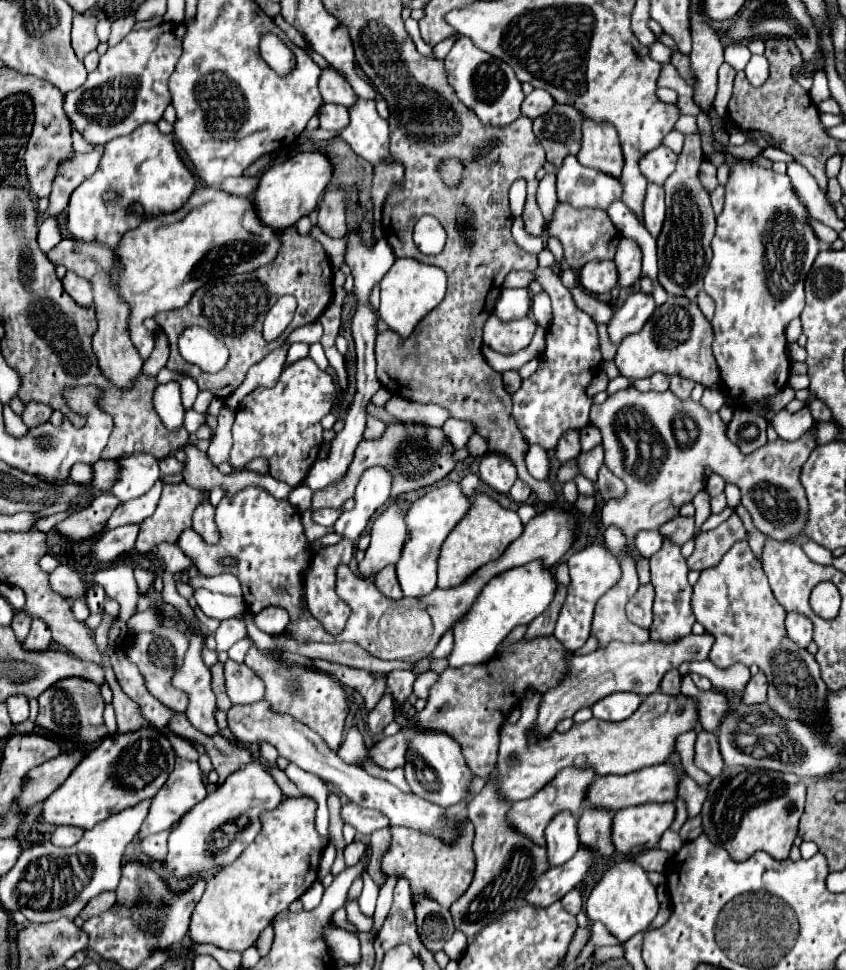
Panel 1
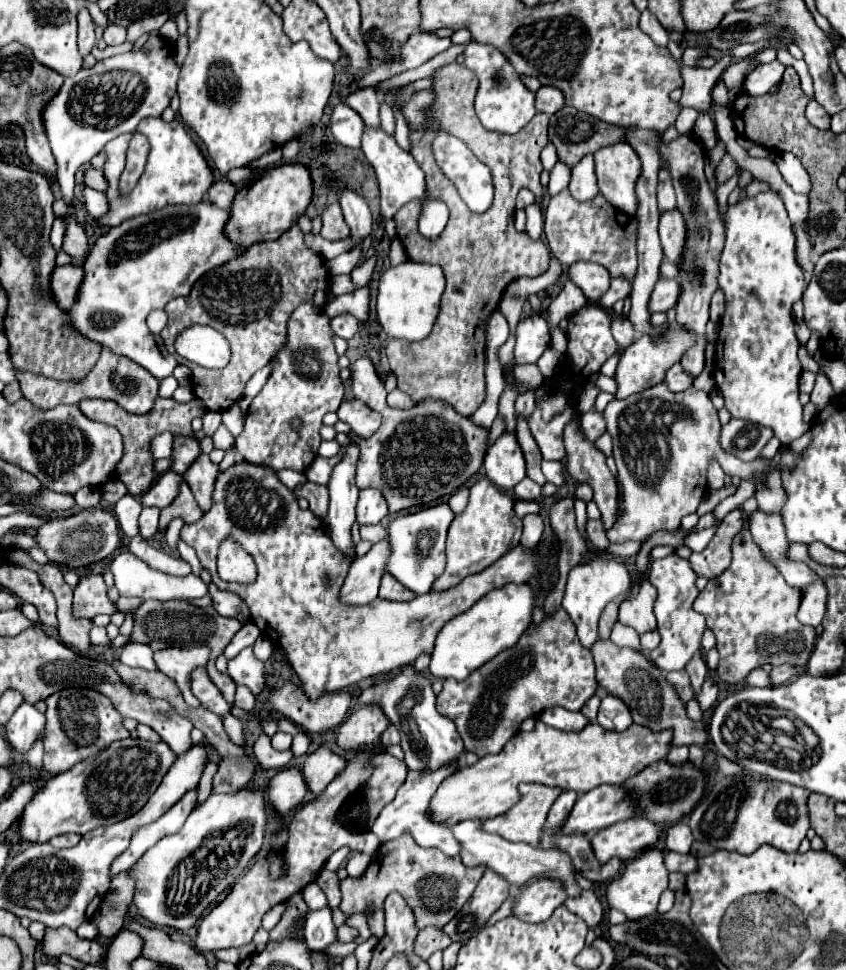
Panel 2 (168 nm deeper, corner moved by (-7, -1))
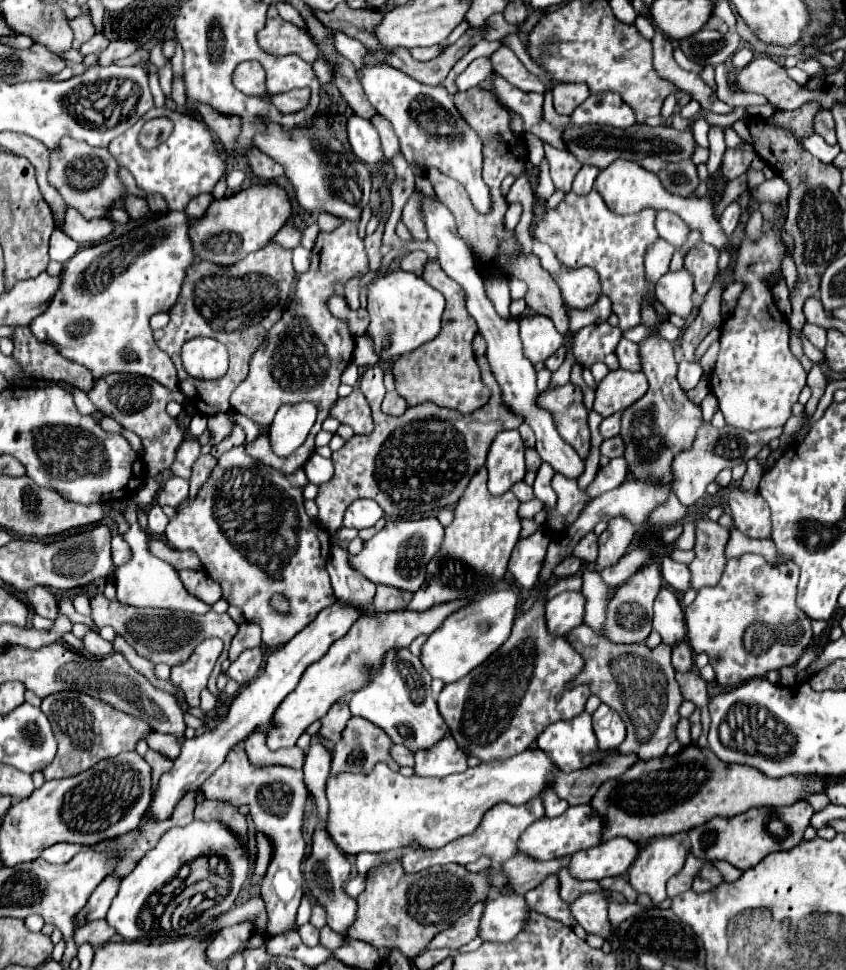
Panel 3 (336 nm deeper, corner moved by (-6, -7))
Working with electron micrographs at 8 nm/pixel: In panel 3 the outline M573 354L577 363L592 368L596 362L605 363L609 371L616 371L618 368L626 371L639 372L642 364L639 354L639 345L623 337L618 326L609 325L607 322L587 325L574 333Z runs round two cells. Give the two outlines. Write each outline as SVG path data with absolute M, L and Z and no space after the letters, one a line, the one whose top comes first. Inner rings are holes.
M607 322L587 325L583 329L579 329L574 333L573 337L573 354L577 363L585 365L585 367L592 368L596 362L605 363L609 371L616 371L620 368L619 360L617 357L617 347L623 337L623 333L618 326L609 325Z
M622 337L617 347L616 353L621 369L632 372L639 372L642 370L639 345L637 345L637 343Z

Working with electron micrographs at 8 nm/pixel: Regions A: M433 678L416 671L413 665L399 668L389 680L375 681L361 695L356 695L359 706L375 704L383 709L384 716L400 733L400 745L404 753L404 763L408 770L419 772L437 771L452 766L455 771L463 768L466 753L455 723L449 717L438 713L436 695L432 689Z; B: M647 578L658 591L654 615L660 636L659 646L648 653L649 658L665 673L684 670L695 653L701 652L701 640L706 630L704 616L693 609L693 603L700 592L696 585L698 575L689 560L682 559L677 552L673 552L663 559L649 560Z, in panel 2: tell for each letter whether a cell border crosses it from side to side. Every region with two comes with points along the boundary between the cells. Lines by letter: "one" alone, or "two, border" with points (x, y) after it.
A: one
B: one

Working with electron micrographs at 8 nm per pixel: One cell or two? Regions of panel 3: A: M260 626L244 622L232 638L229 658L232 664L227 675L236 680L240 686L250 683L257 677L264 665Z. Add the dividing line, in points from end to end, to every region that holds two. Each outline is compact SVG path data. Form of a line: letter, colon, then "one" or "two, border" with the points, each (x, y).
A: two, border (260, 646), (246, 648), (230, 661)

